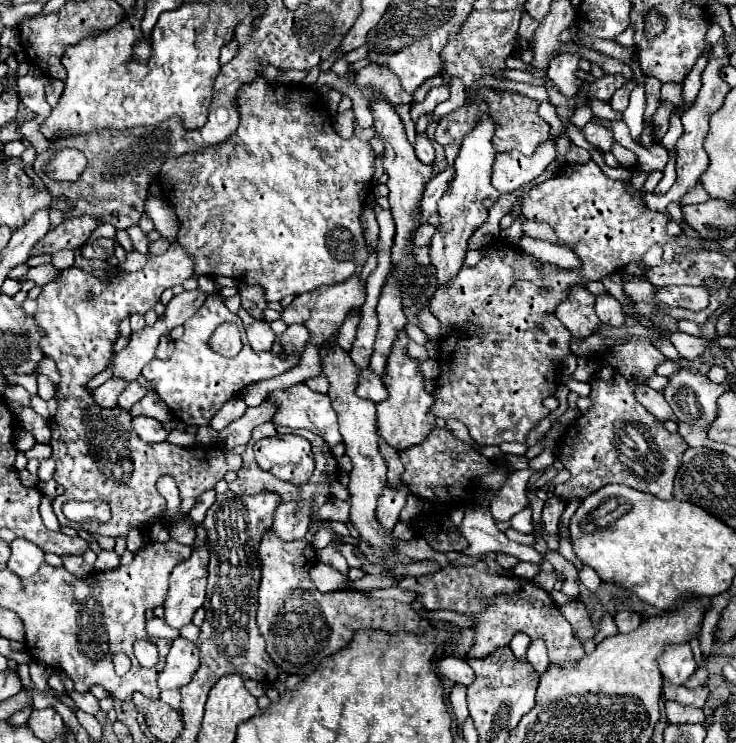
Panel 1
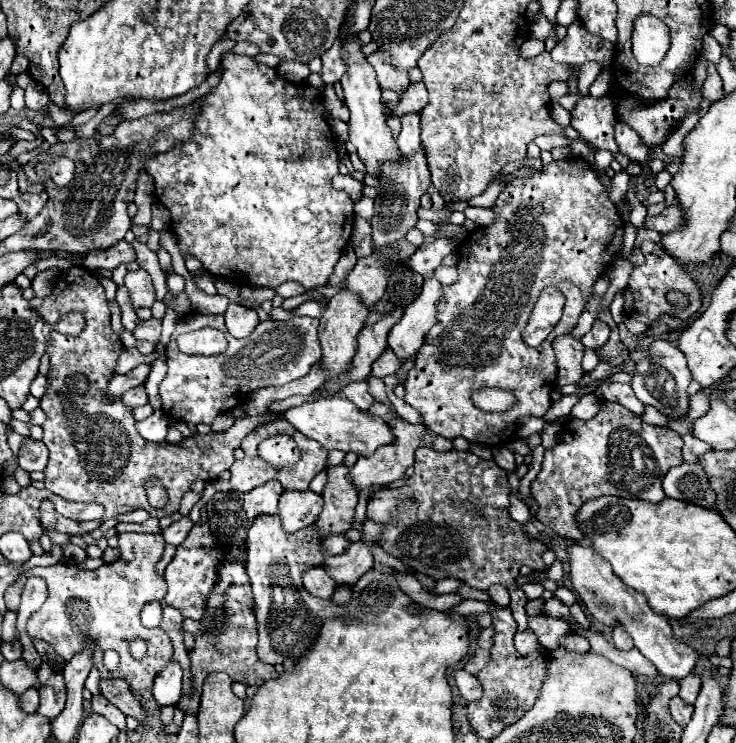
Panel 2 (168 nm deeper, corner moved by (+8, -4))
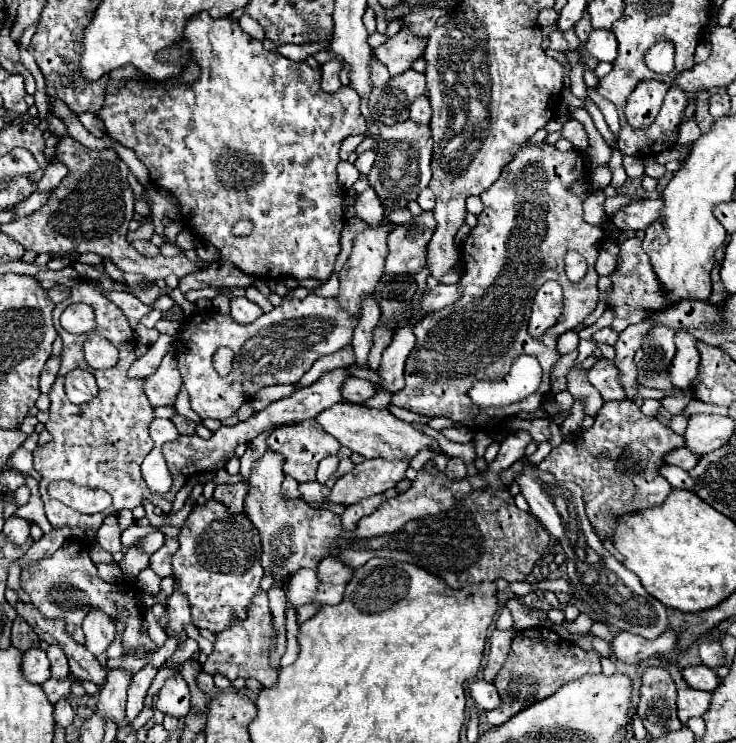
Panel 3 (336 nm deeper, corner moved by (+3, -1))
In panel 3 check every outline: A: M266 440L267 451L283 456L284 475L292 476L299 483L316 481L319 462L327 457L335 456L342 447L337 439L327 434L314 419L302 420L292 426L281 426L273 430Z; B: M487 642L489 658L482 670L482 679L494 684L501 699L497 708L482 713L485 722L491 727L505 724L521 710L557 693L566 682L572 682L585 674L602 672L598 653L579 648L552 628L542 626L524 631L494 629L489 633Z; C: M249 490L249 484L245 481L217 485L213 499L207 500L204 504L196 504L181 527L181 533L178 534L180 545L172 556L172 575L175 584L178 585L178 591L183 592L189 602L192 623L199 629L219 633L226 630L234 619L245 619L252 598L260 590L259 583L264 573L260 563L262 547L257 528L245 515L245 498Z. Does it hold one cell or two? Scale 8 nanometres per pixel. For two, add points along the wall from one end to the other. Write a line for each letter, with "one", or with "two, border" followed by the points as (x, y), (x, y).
A: one
B: two, border (516, 631), (506, 656), (494, 675), (492, 682)
C: two, border (213, 499), (219, 501), (228, 513), (244, 513)

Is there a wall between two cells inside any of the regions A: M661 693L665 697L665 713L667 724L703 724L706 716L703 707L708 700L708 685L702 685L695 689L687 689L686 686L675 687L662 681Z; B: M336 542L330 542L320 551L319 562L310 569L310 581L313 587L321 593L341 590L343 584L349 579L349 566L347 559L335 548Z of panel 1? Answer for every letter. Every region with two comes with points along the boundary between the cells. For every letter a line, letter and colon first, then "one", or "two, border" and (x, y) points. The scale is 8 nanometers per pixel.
A: two, border (666, 700), (671, 699), (681, 705), (691, 705), (702, 709)
B: two, border (319, 561), (333, 566), (346, 576)

